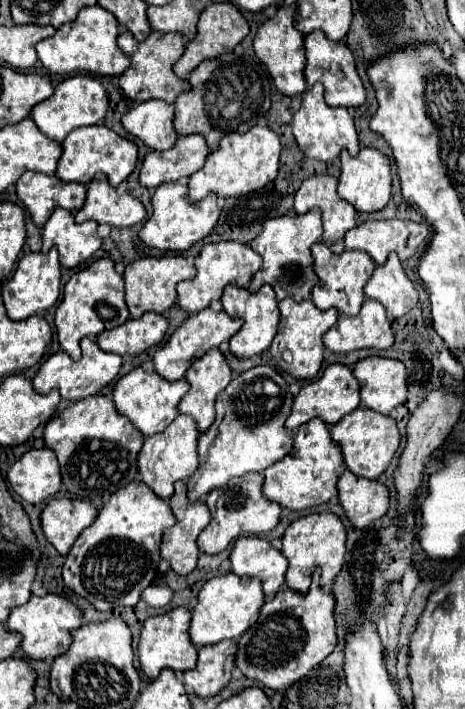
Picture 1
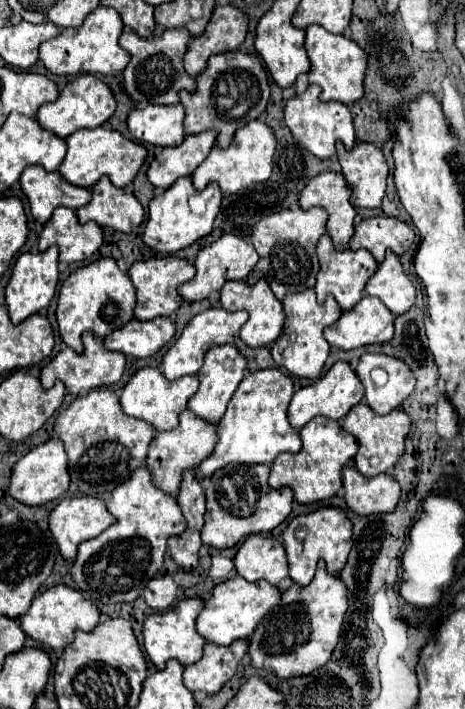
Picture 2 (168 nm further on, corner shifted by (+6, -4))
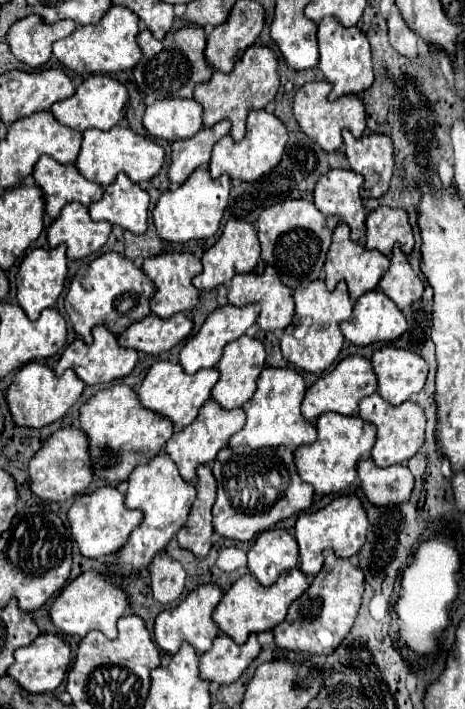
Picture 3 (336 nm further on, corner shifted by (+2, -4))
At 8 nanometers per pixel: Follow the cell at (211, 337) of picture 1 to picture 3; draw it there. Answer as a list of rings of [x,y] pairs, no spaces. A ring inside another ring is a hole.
[[[227,304],[227,306],[221,306],[215,312],[211,312],[207,316],[205,324],[201,326],[201,330],[193,338],[187,340],[187,344],[183,346],[183,350],[179,354],[179,362],[181,362],[183,370],[187,374],[195,374],[201,368],[213,368],[213,366],[217,366],[219,358],[223,354],[223,348],[229,342],[241,338],[245,334],[245,330],[257,320],[257,316],[259,316],[259,306],[257,304],[249,304],[249,306],[243,306],[243,308]]]

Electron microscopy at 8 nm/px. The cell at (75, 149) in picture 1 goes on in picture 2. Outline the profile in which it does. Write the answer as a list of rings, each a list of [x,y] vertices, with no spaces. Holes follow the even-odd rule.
[[[91,128],[91,130],[77,130],[71,136],[67,136],[67,156],[59,166],[59,174],[81,188],[89,188],[93,186],[101,176],[109,176],[113,186],[127,186],[135,174],[139,172],[147,150],[145,146],[141,146],[135,140],[129,140],[125,136],[121,136],[115,130],[107,130],[107,128]]]

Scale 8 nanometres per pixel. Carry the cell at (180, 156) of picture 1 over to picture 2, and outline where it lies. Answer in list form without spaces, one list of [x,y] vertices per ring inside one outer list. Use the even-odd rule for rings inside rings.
[[[205,130],[201,134],[185,136],[181,146],[161,148],[147,170],[149,182],[157,190],[167,190],[175,180],[183,176],[191,176],[193,170],[203,162],[209,150],[215,144],[215,130]]]

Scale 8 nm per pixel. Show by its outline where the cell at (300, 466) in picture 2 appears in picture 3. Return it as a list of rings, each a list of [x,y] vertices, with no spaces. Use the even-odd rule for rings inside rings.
[[[323,414],[317,420],[317,440],[295,450],[297,472],[315,488],[315,494],[333,494],[357,482],[357,462],[365,458],[375,444],[375,426],[369,426],[361,416]]]

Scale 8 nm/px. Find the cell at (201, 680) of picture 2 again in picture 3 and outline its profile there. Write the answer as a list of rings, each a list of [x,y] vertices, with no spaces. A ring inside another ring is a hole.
[[[219,634],[213,648],[201,654],[201,676],[209,682],[231,684],[259,656],[261,644],[257,634],[251,634],[245,644],[235,644],[227,634]]]

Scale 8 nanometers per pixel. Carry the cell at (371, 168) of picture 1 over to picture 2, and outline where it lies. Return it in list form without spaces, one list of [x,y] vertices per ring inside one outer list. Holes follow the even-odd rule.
[[[339,142],[337,158],[343,168],[345,182],[351,188],[351,204],[355,208],[379,208],[387,180],[387,162],[383,152],[367,142],[357,142],[351,150],[345,150]]]

